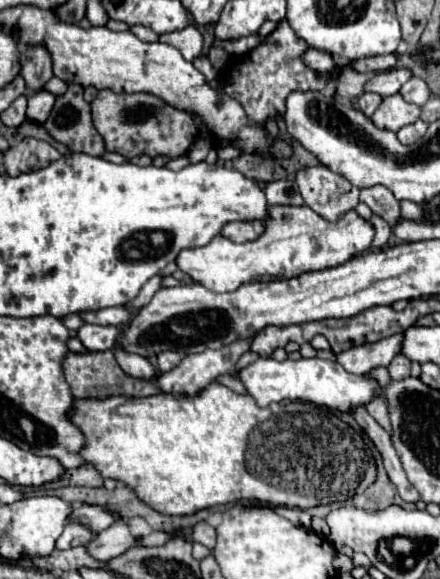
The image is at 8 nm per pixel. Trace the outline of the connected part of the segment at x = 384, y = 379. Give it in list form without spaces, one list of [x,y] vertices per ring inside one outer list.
[[[381,366],[381,368],[373,368],[371,372],[367,372],[367,374],[365,374],[365,378],[375,380],[379,388],[381,388],[381,386],[387,386],[387,384],[389,384],[389,380],[391,380],[389,370],[387,370],[387,368],[383,368],[383,366]]]

